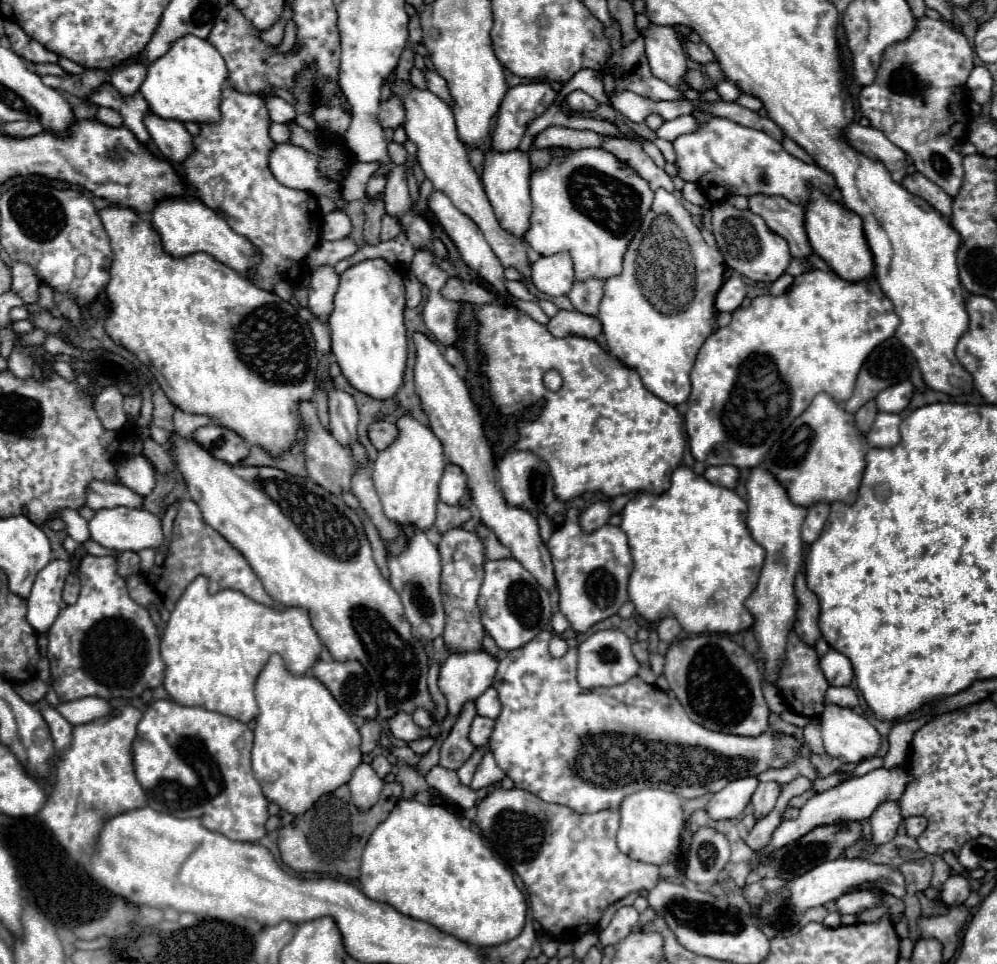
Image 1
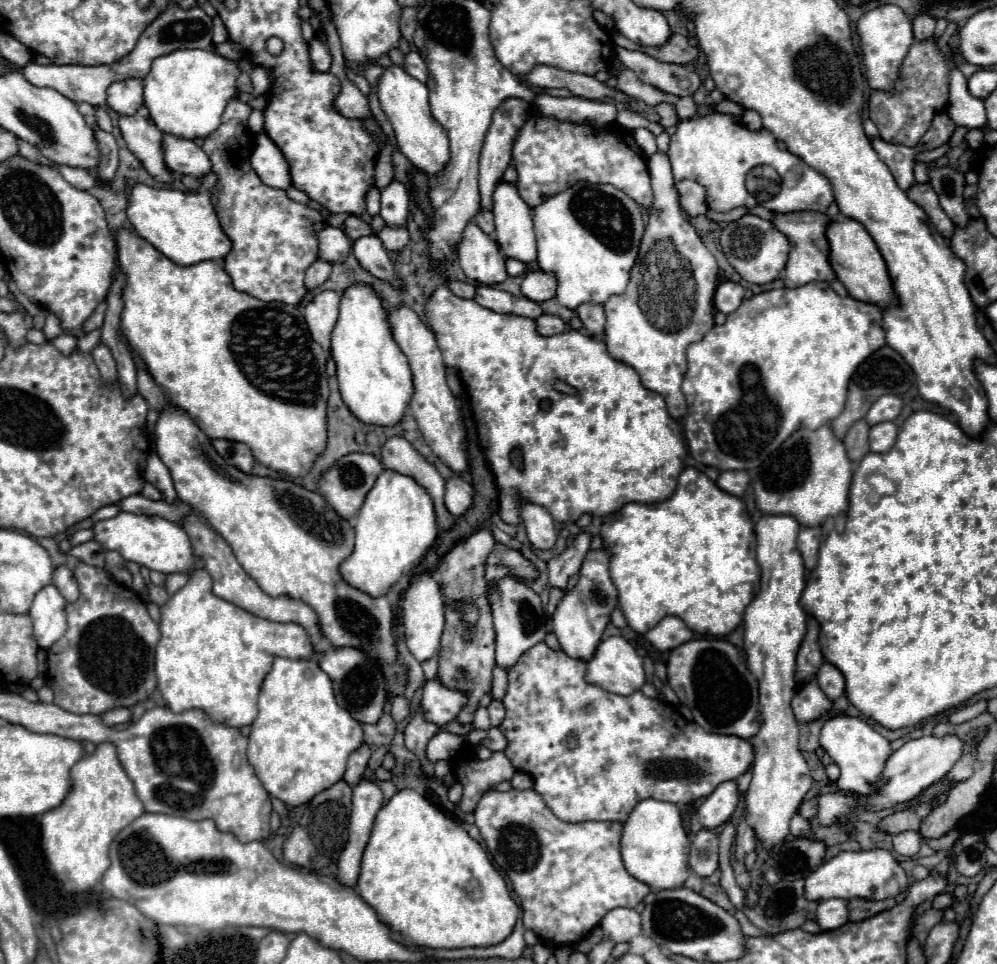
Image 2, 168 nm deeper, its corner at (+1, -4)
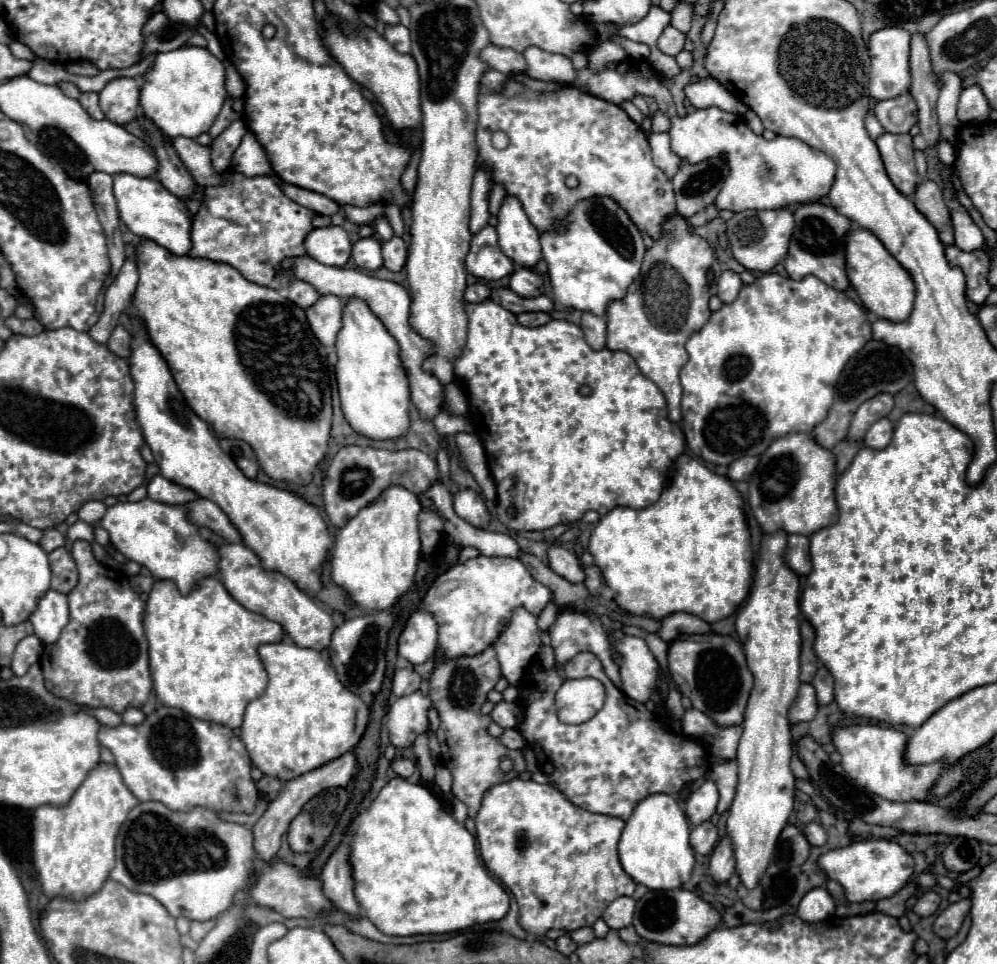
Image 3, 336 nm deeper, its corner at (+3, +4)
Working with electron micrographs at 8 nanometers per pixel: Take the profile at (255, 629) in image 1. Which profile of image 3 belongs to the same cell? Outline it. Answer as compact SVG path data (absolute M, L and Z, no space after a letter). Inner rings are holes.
M216 576L198 580L188 594L180 594L172 580L158 580L146 602L144 632L150 644L150 670L158 702L180 708L194 718L218 722L230 728L242 724L248 702L256 700L266 688L266 670L258 656L258 648L286 638L284 628L278 622L246 610L226 592Z

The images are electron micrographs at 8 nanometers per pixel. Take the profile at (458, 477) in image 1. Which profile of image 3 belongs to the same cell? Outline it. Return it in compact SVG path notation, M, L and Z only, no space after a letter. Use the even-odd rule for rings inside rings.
M464 488L464 490L454 494L454 510L466 522L470 522L470 524L474 524L478 528L488 528L488 524L490 524L490 514L488 514L486 504L470 488Z

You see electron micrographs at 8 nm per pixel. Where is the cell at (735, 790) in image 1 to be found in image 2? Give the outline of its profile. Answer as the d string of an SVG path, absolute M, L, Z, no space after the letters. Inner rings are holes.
M734 780L722 782L698 808L698 820L704 828L712 830L730 820L732 812L736 810L736 804L738 804L736 782Z

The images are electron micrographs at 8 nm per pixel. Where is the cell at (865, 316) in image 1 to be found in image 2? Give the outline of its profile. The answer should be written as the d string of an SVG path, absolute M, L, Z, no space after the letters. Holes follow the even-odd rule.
M810 282L800 288L776 288L760 292L740 304L740 308L732 314L728 314L726 322L722 326L714 326L708 336L704 336L700 342L694 342L688 346L688 372L682 382L682 392L688 402L688 412L684 416L684 436L688 440L688 448L694 460L706 466L714 466L718 470L754 470L758 468L766 456L770 456L780 444L798 428L810 428L816 430L824 424L830 424L842 410L844 400L848 392L848 380L852 372L872 354L876 348L882 348L886 344L884 340L884 328L882 328L882 310L874 304L866 304L860 300L854 300L850 296L842 298L834 290L828 288L824 282Z

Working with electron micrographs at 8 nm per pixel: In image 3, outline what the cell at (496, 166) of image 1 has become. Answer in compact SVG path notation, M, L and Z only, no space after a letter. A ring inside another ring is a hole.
M506 196L498 212L498 244L502 252L518 266L534 266L540 258L538 230L528 220L522 204L514 196Z

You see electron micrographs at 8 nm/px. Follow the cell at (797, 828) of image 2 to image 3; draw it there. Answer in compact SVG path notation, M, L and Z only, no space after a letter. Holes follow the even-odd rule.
M808 822L804 826L804 836L808 838L808 842L812 846L822 846L826 842L826 832L824 832L824 828L818 822Z

